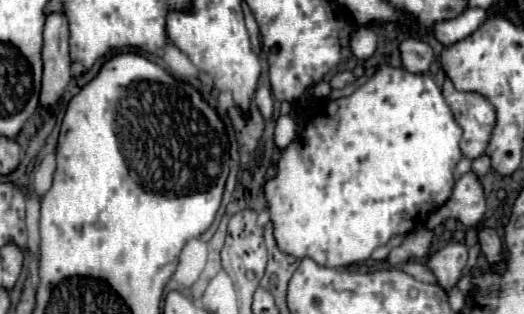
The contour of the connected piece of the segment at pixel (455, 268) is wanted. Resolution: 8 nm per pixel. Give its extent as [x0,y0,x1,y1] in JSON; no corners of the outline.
[426,244,468,290]

